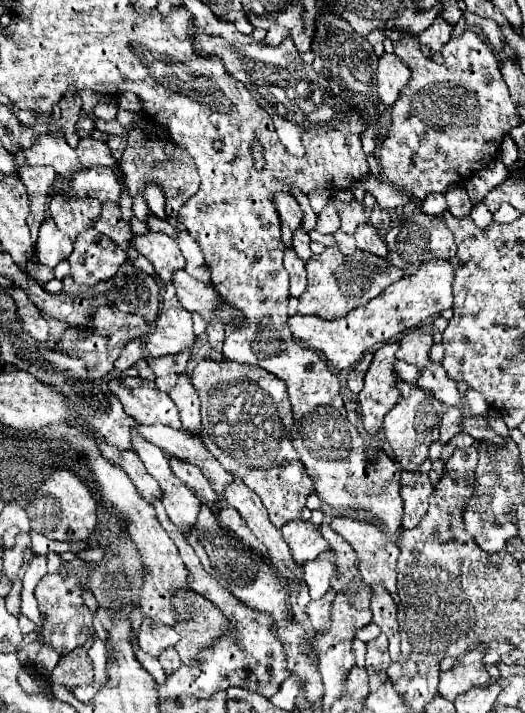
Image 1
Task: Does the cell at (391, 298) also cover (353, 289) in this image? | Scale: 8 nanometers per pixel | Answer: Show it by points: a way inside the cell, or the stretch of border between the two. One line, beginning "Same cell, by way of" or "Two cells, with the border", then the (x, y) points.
Two cells, with the border (328, 320), (344, 318), (354, 309), (361, 306), (365, 307), (366, 303), (382, 294), (388, 288), (388, 285), (398, 282), (404, 275)

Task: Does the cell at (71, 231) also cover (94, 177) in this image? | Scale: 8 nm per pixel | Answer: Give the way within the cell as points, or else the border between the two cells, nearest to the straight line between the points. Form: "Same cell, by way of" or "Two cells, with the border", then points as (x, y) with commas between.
Two cells, with the border (70, 181), (70, 186), (64, 195), (66, 201), (73, 198), (91, 197), (98, 198), (99, 202), (102, 203)

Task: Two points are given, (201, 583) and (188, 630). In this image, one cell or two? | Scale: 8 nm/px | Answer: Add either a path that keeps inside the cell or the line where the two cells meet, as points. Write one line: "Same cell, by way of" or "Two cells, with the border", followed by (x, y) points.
Two cells, with the border (192, 589), (199, 596), (210, 600), (221, 610), (225, 618), (229, 620)

